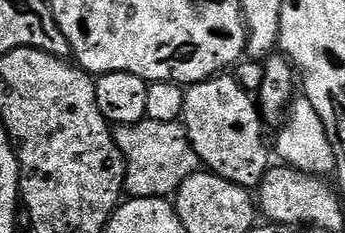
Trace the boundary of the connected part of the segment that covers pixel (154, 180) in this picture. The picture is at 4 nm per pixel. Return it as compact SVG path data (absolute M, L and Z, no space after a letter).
M145 119L136 125L118 125L114 136L124 156L124 193L129 198L171 198L190 175L201 172L198 155L180 121L158 123Z

